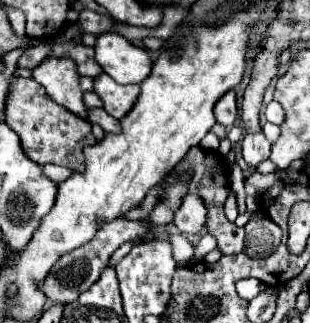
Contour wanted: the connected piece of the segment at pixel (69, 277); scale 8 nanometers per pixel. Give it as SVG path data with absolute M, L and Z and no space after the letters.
M118 218L118 220L112 220L108 224L102 224L100 230L96 232L94 240L86 242L82 248L76 248L72 250L68 256L62 256L54 268L50 270L50 274L46 276L44 284L42 284L42 292L48 296L48 300L52 302L60 302L60 304L70 304L74 300L78 300L78 296L82 292L86 292L96 280L98 276L102 274L102 270L106 268L110 256L116 252L116 248L122 244L122 242L138 242L142 238L146 238L148 234L148 224L146 222L138 222L138 220L128 220L128 218Z

